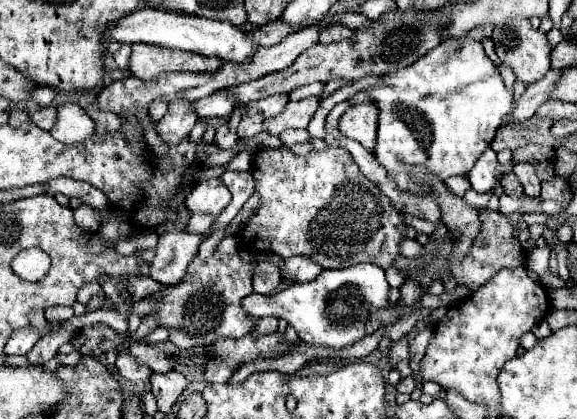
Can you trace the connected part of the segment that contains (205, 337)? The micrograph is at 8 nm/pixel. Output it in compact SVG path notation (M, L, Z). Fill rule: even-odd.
M212 254L206 262L194 258L182 282L158 298L156 312L162 326L172 328L170 342L182 350L194 346L210 346L214 338L242 338L252 330L252 322L242 310L242 298L252 294L252 272L256 262L244 262L238 254Z

